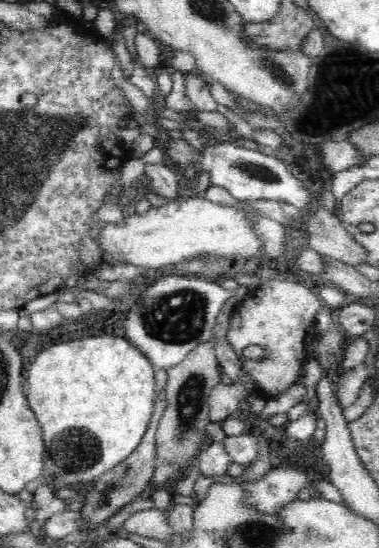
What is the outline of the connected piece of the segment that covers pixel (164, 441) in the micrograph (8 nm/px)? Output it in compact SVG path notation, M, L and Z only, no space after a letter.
M215 338L210 339L209 343L200 345L196 350L193 350L181 364L177 364L174 368L166 370L169 378L167 378L167 385L165 386L166 407L160 418L158 429L156 432L157 446L155 446L155 453L157 453L157 465L173 464L176 462L183 466L185 462L189 462L196 457L205 446L207 435L207 424L209 420L209 398L213 388L220 384L220 374L218 372L218 358L215 353Z

